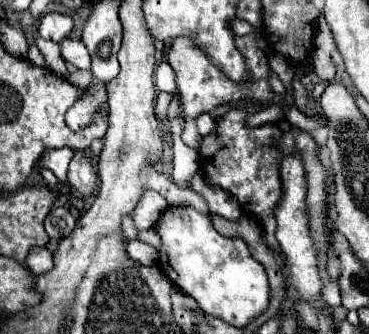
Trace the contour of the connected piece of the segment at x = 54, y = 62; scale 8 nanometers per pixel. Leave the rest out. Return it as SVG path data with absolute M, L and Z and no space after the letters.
M35 38L35 44L39 46L39 50L41 50L41 54L45 56L45 66L53 72L53 74L57 74L57 76L67 76L67 68L65 68L65 62L63 62L63 58L61 58L61 52L59 52L59 48L57 48L57 44L53 44L53 42L49 42L49 40L43 40L43 38Z

